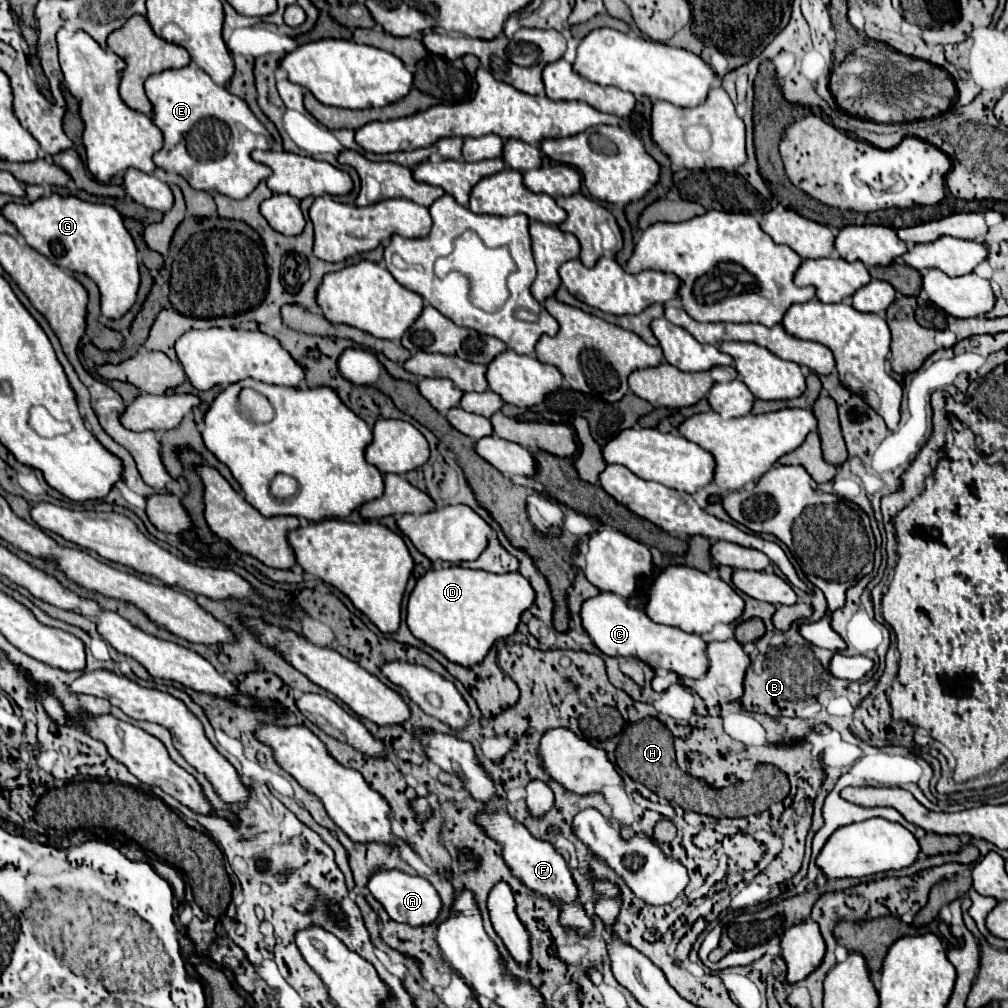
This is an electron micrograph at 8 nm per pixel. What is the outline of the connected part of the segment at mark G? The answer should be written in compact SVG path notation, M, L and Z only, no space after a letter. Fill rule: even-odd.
M51 194L33 204L7 204L3 214L17 226L31 248L61 268L87 274L99 286L101 312L105 318L117 320L131 310L141 282L139 252L121 214L113 206L83 202L75 196L63 198L59 194Z

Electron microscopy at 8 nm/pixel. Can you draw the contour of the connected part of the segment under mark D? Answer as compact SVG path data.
M449 566L429 570L417 580L409 596L407 624L415 638L441 652L449 662L473 668L485 660L497 640L515 634L521 614L529 610L533 602L535 590L519 572L489 574L483 570Z

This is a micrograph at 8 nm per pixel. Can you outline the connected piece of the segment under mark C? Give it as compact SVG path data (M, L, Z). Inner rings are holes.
M601 592L595 598L589 598L581 610L583 628L595 642L595 646L607 656L625 656L645 662L653 670L675 672L677 676L701 678L709 670L707 642L693 632L683 632L675 626L665 626L653 622L643 610L637 610L627 604L621 596L611 592Z

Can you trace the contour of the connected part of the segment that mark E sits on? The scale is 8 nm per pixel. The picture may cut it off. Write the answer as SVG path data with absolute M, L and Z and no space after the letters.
M193 64L179 68L179 70L165 70L159 74L153 74L145 82L145 92L149 100L153 102L153 122L161 128L165 136L163 148L153 156L157 168L165 172L175 172L181 174L193 188L197 190L207 190L207 192L219 192L231 198L245 198L249 196L255 186L271 176L271 168L257 164L251 158L251 152L255 148L273 148L275 140L271 132L255 118L255 114L249 110L247 102L241 100L239 96L231 94L227 88L217 86L207 72L201 68L195 68Z

